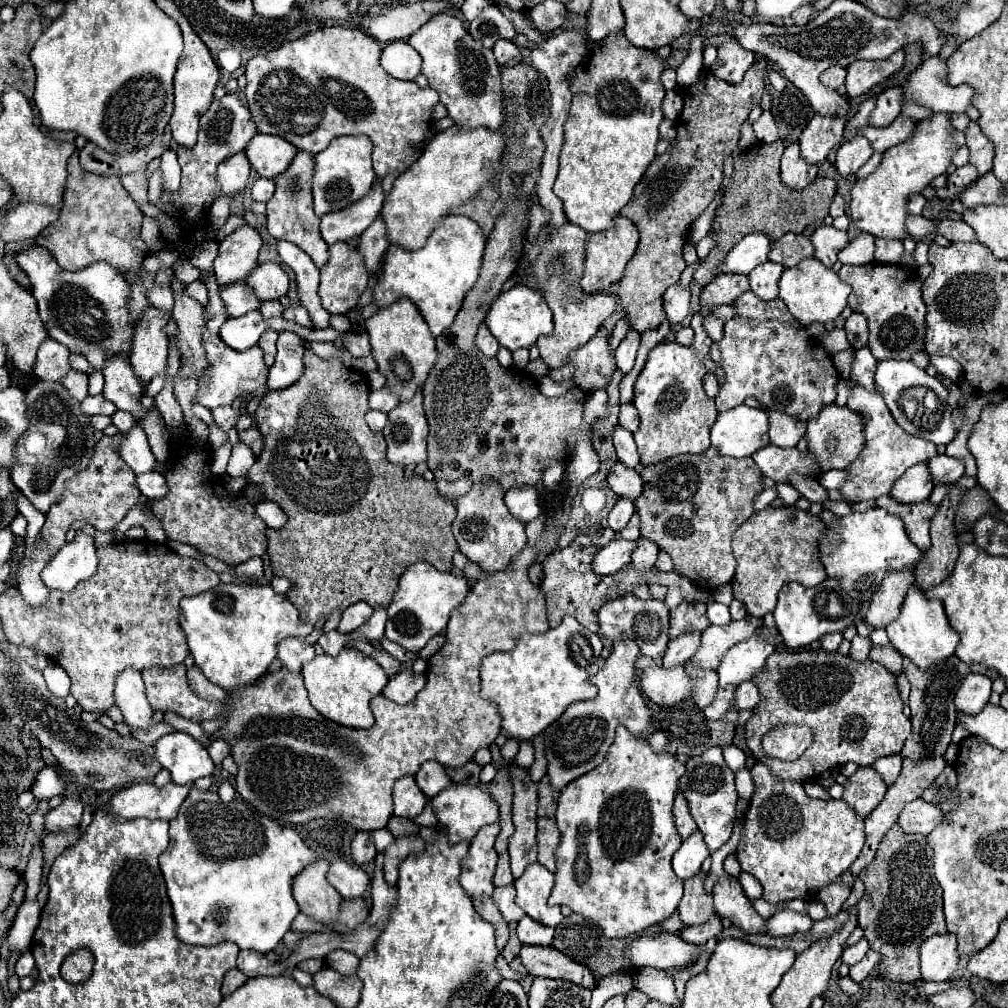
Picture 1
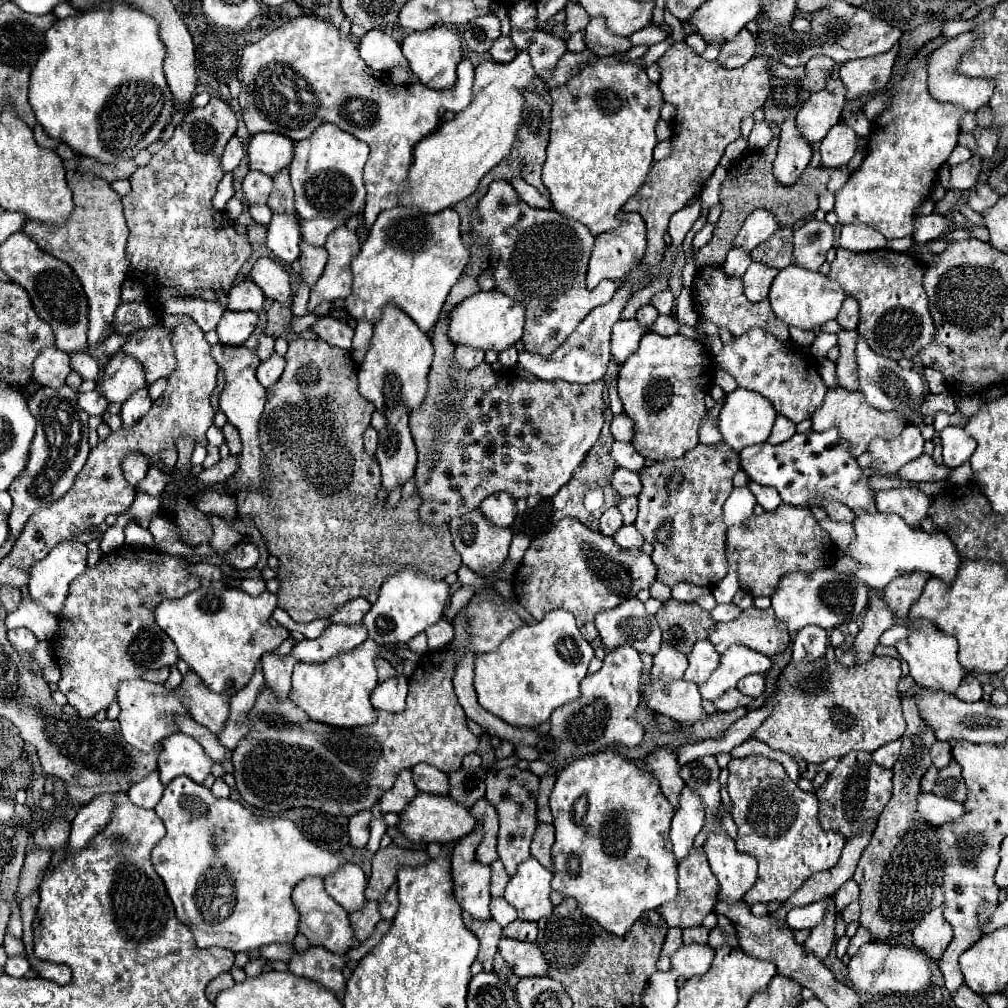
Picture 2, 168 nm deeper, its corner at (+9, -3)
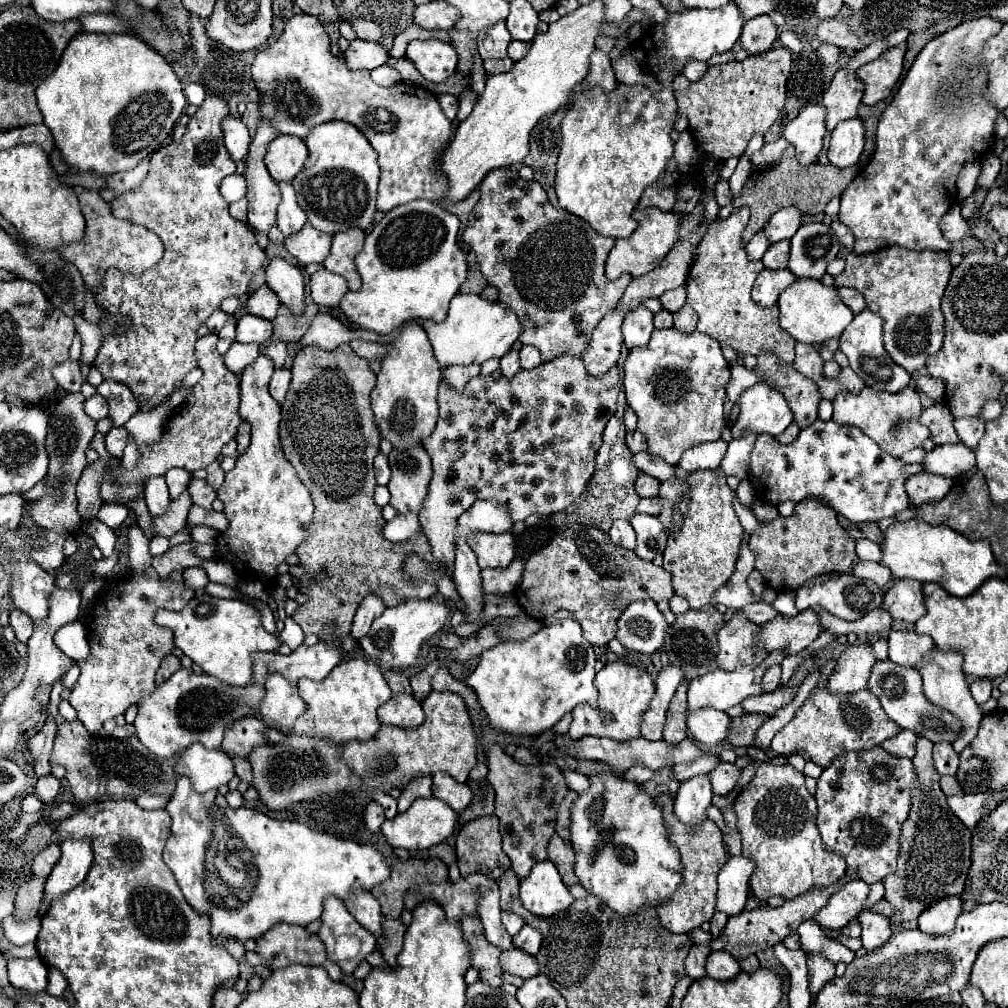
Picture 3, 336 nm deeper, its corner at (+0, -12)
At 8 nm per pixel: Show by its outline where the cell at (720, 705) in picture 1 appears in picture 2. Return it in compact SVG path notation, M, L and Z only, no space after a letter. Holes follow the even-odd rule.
M730 689L714 701L714 707L716 711L732 711L736 707L750 707L754 701L756 701L754 697L742 695L738 689Z

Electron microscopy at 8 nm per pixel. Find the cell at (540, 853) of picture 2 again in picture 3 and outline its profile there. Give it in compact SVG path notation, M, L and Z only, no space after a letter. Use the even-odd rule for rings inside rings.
M555 834L555 836L549 840L547 854L549 854L547 860L557 866L563 882L565 882L567 886L577 884L577 878L573 876L573 848L571 848L571 844Z

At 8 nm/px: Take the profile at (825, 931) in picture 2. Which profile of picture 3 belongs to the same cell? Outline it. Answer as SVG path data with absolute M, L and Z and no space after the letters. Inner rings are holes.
M807 954L807 968L809 968L809 994L811 1000L817 998L821 988L835 976L835 964L823 954Z

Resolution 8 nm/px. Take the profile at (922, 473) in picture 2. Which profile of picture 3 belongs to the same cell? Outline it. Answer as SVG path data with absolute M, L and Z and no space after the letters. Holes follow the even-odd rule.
M963 444L937 446L935 450L927 452L923 462L925 472L945 478L959 478L973 466L975 466L975 454Z

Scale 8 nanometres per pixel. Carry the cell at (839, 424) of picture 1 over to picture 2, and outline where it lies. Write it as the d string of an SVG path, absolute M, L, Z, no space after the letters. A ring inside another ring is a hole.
M842 387L836 389L828 389L824 403L816 409L816 413L812 415L812 429L814 431L826 431L830 427L838 427L842 439L848 439L852 447L856 447L856 455L864 453L870 445L872 439L882 437L882 439L894 439L896 435L902 433L902 429L908 423L904 423L894 411L880 411L872 405L868 405L864 401L864 395L860 395L860 391L846 391Z

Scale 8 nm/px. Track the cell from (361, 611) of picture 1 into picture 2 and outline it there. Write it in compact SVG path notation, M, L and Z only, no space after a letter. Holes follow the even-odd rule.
M356 597L348 603L344 603L342 607L336 609L336 613L332 613L330 621L332 623L342 623L342 625L356 625L362 621L362 617L368 613L370 603L362 597Z

